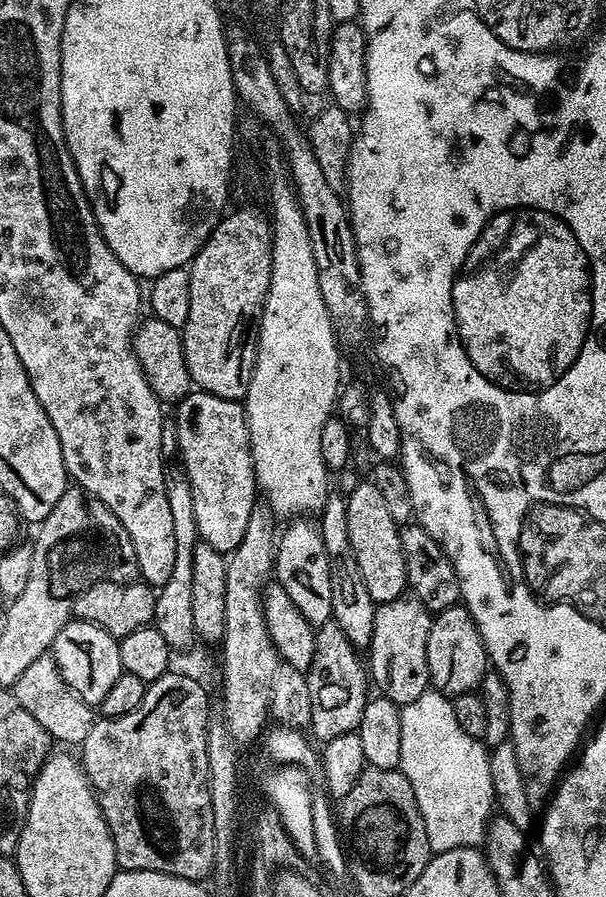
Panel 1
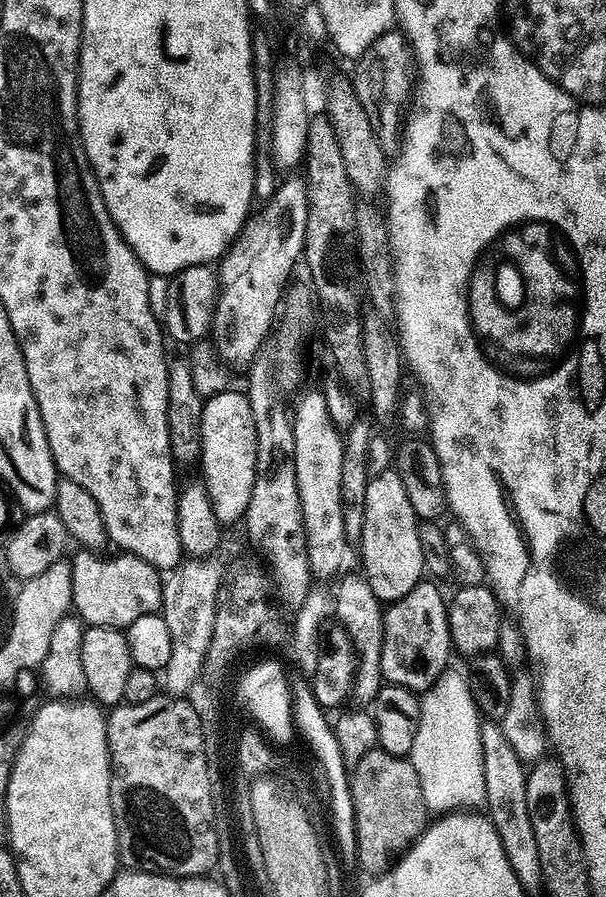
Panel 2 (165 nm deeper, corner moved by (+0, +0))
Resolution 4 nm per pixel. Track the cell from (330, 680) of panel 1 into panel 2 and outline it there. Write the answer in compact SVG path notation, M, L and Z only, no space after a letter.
M363 575L339 577L340 585L334 592L334 616L338 619L339 627L346 630L346 634L352 640L356 651L356 677L352 680L351 695L361 700L361 705L371 705L372 699L378 694L378 690L385 683L382 674L382 638L384 637L384 608L382 602L370 590L370 586L364 581Z

